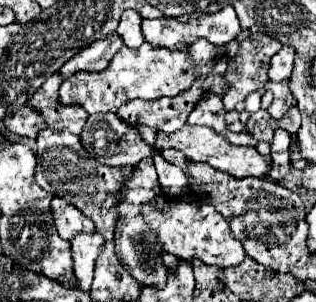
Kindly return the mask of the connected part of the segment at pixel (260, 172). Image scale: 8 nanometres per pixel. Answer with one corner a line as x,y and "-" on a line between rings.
138,125
138,131
140,135
144,137
144,141
148,145
156,145
160,147
160,141
168,141
168,145
172,145
174,149
182,151
190,161
202,161
202,163
208,163
210,167
218,169
218,171
224,171
232,177
238,177
238,179
244,179
244,177
256,177
256,179
264,179
268,181
268,171
272,169
272,159
266,157
266,155
260,155
254,147
236,147
236,145
230,145
224,141
224,137
220,137
216,131
208,129
208,127
196,127
196,125
184,125
182,129
178,129
176,133
170,133
170,135
164,135
160,131
154,131
146,125

